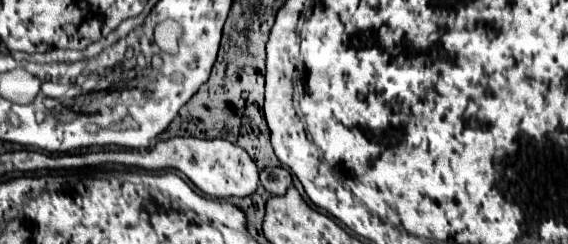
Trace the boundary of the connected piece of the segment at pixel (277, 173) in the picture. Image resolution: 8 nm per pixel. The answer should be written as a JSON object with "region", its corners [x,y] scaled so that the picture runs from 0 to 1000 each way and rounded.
{"region":[[[468,684],[458,701],[458,750],[479,799],[500,799],[504,775],[514,758],[514,717],[500,684]]]}

